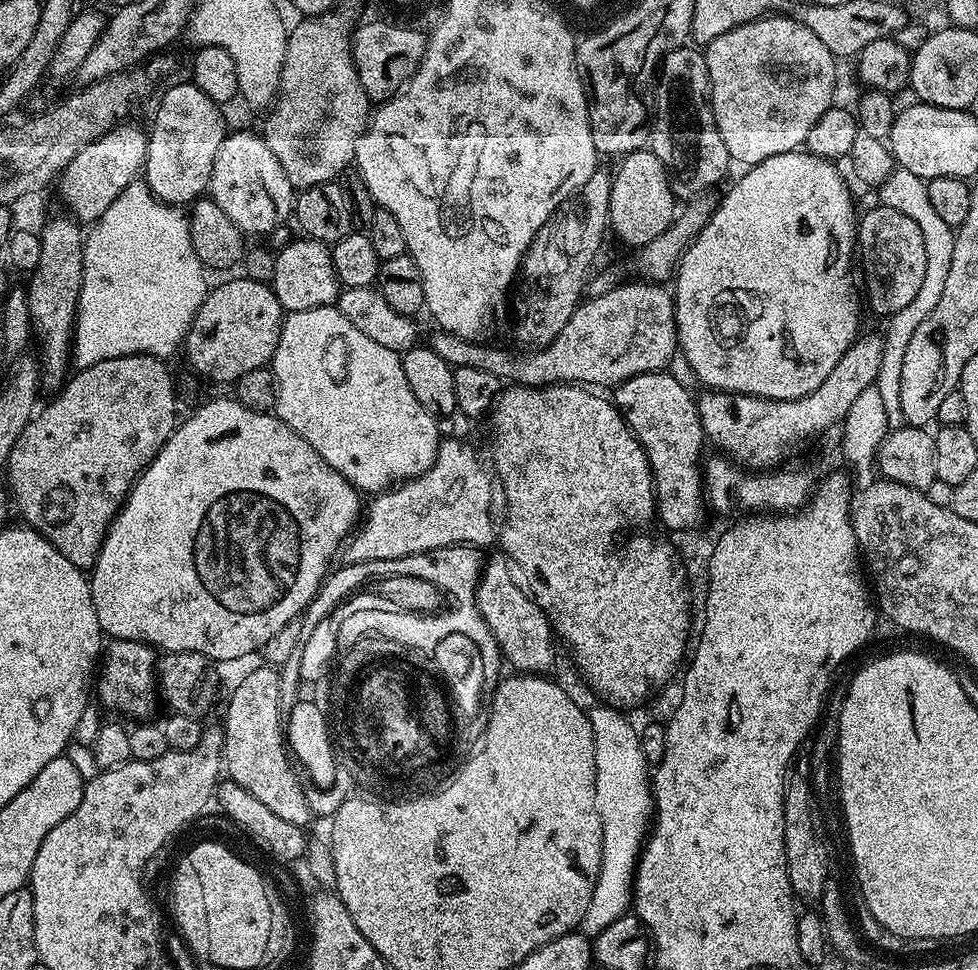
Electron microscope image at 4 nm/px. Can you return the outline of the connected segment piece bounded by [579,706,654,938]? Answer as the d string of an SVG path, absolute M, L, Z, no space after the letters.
M596 706L590 712L596 747L596 805L602 822L602 862L594 886L594 894L590 898L590 906L586 906L586 914L579 927L579 931L589 938L595 938L602 930L606 930L606 926L610 926L610 922L622 918L632 908L632 886L636 875L636 864L640 861L644 841L650 831L650 821L654 815L650 765L642 754L637 725L632 725L619 707L603 707Z

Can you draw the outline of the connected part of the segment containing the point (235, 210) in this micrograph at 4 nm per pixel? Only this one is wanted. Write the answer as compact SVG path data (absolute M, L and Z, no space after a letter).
M232 132L225 135L218 155L214 157L214 170L210 185L210 198L238 226L241 232L263 237L293 215L294 189L286 178L286 170L274 158L263 135L252 132Z

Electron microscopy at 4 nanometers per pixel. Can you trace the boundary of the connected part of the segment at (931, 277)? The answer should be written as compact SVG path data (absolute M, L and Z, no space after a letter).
M897 167L889 174L883 185L878 188L879 203L890 206L894 210L899 210L901 214L906 214L922 230L922 239L926 246L926 275L922 277L922 287L918 289L918 295L910 301L910 306L902 306L894 315L887 317L888 329L883 329L884 349L882 350L882 366L878 366L878 378L875 387L878 394L882 394L882 403L886 406L886 422L889 429L905 427L904 415L902 414L902 361L906 354L906 345L910 343L910 338L914 330L938 306L938 297L942 294L942 289L946 283L946 277L950 270L950 261L954 254L955 231L946 226L945 220L938 218L934 214L934 206L930 203L928 185L925 180L918 178L918 174L910 174L910 170Z

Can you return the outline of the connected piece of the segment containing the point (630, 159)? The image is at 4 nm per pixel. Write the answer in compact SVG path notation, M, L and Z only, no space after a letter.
M651 150L632 152L619 161L620 169L612 176L608 227L624 244L643 246L671 226L678 212L678 201L672 195L668 171Z

